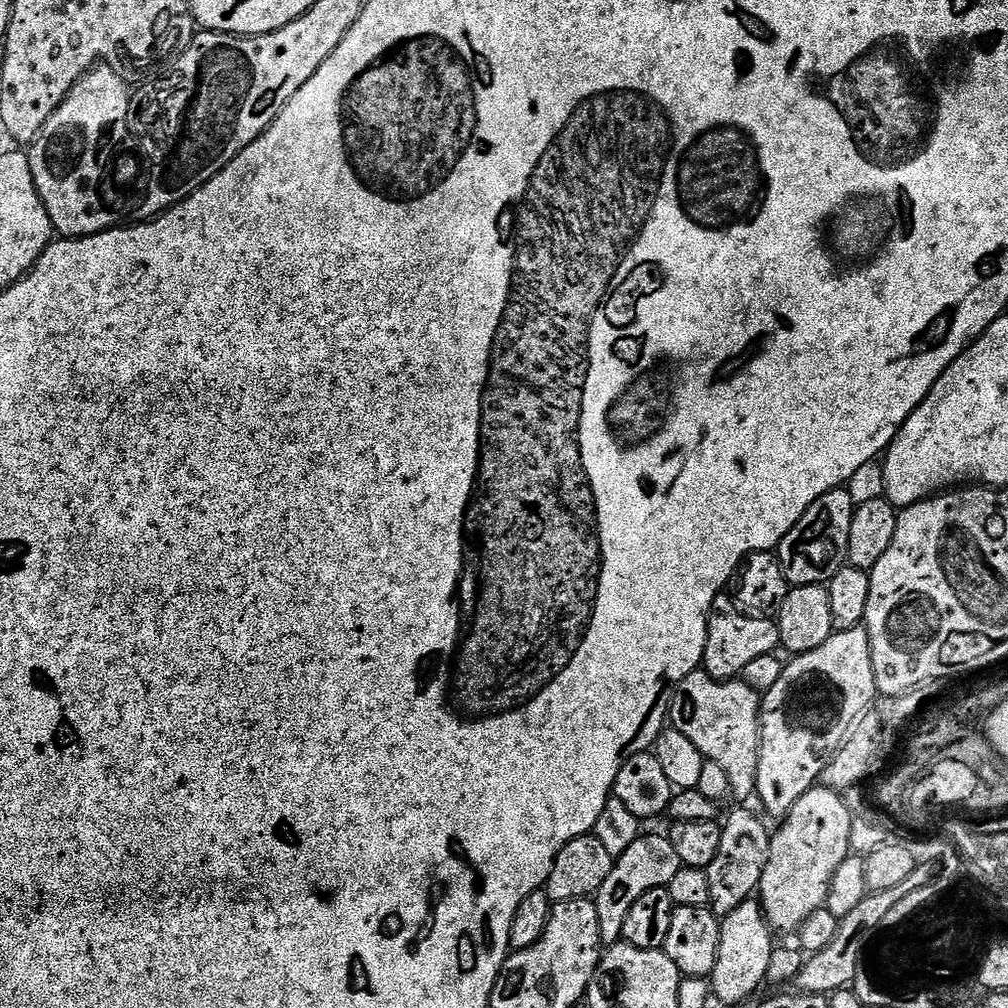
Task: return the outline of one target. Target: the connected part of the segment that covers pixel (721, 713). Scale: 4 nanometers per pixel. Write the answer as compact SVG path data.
M697 670L686 674L686 678L675 685L671 696L671 727L686 734L686 738L694 742L696 748L707 750L707 759L726 770L732 780L731 795L736 795L737 801L743 802L756 794L760 757L761 693L756 693L744 678L716 680L709 672Z

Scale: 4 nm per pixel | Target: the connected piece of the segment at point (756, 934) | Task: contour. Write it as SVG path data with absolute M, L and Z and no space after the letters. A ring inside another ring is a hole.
M753 898L742 902L738 910L730 910L728 916L720 920L720 945L718 946L718 958L714 962L714 970L710 977L713 997L724 1004L740 1004L743 1000L751 998L752 994L759 990L760 984L766 981L766 969L770 967L770 954L774 947L774 929L764 916L764 909L760 907L759 899Z

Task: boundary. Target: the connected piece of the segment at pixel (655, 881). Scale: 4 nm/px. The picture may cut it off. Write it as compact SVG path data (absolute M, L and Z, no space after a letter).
M641 834L624 854L614 860L606 882L602 882L602 886L596 891L594 899L598 910L601 941L608 946L617 943L624 931L626 914L630 914L630 906L634 906L634 902L638 902L638 898L646 894L646 890L667 888L681 866L678 853L668 841L667 835Z

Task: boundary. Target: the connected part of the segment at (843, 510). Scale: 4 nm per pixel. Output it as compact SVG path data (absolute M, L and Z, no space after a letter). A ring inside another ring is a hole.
M847 487L835 488L822 494L822 498L818 498L818 502L814 502L814 506L810 506L810 510L802 514L790 534L782 538L778 549L780 565L789 585L827 585L834 578L834 574L838 574L838 570L845 567L850 546L850 522L856 513L856 506Z

